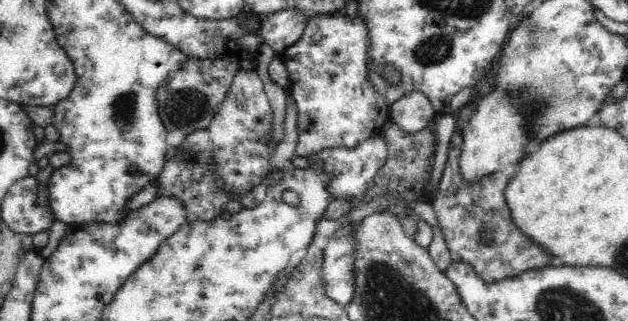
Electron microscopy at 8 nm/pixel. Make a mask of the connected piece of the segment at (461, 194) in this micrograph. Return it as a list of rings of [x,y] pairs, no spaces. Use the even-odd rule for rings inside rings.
[[[456,128],[450,138],[448,155],[439,187],[433,197],[428,198],[433,207],[439,230],[447,242],[451,258],[454,261],[469,264],[475,273],[489,286],[503,282],[505,278],[519,275],[527,270],[544,268],[556,263],[551,253],[521,233],[512,222],[511,212],[507,207],[504,191],[509,181],[509,173],[503,171],[486,175],[478,182],[463,181],[459,169],[459,155],[462,151],[463,136]],[[481,231],[490,231],[490,242],[483,242]]]

